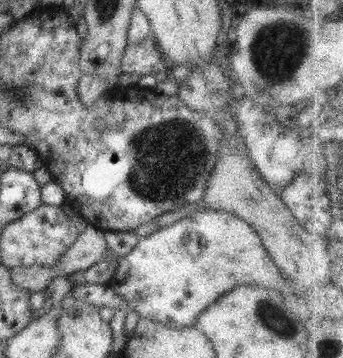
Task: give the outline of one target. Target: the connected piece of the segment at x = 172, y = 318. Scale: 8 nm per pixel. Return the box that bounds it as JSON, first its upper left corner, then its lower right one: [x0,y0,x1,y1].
[111,209,323,328]

